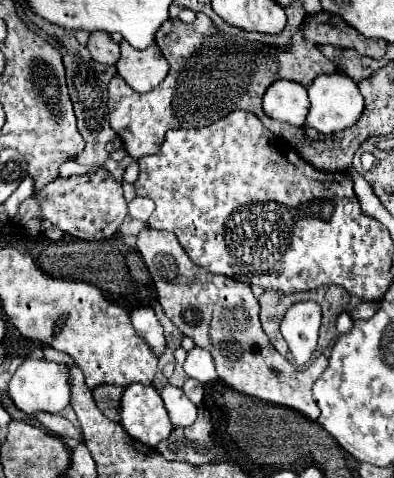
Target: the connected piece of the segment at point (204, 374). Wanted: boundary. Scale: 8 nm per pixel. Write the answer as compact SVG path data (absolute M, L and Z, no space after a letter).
M194 347L192 351L188 351L186 355L186 361L182 365L184 373L192 379L198 379L202 383L208 383L208 381L216 381L216 371L214 371L214 361L212 361L212 355L200 347Z

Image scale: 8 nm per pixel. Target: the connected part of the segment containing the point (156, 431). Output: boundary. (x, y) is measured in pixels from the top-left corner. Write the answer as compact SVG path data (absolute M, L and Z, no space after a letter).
M130 385L122 395L122 427L136 441L154 447L172 433L170 417L152 385Z

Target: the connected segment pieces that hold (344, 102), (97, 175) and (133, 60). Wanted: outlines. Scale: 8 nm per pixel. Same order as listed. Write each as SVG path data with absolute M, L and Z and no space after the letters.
M340 71L332 75L318 75L314 83L308 87L308 97L310 97L310 113L304 125L318 129L320 133L334 133L352 127L360 119L360 113L364 109L364 99L360 95L358 85Z
M106 169L88 171L84 175L58 177L46 187L38 189L34 193L34 199L40 205L42 219L50 221L64 233L84 241L100 241L112 237L128 215L128 205L122 197L122 185Z
M120 41L120 49L122 57L116 63L118 75L138 93L152 91L158 83L164 81L170 71L168 61L156 45L140 51L128 45L128 41Z

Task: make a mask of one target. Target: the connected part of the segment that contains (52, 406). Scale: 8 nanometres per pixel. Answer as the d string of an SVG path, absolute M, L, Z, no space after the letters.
M26 359L12 375L8 393L12 401L16 403L16 407L28 415L34 415L36 411L60 413L66 405L70 405L70 395L72 395L68 367L56 361L48 361L48 359Z

